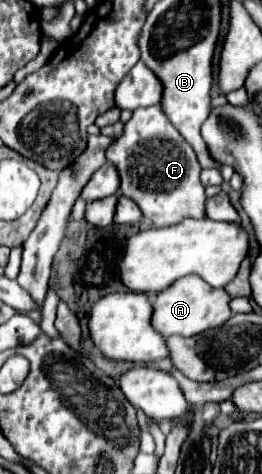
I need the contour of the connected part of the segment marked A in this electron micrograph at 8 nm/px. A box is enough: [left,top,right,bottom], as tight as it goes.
[152,276,232,338]

